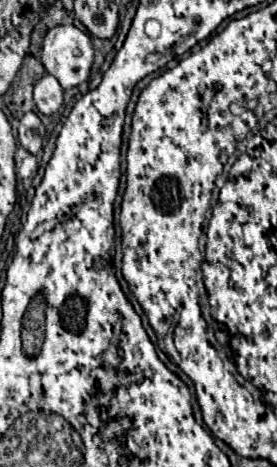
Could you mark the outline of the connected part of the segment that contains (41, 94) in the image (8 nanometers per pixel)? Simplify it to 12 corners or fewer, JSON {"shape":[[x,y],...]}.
{"shape":[[51,74],[35,84],[41,114],[55,114],[63,104],[63,88]]}

